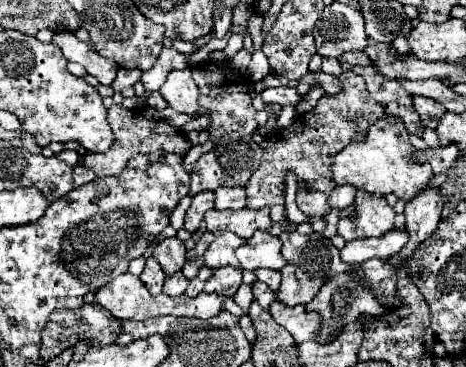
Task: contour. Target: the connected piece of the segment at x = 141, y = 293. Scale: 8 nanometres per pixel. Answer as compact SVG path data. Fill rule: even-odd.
M124 273L118 275L114 281L110 281L108 285L100 287L96 291L96 303L100 303L104 309L108 309L116 319L134 319L134 321L146 321L150 317L160 317L160 315L174 315L174 317L194 317L194 319L210 319L216 317L218 313L224 311L224 297L220 295L208 295L208 293L200 293L198 297L190 299L186 295L180 297L170 297L166 293L160 295L150 295L146 291L146 287L140 283L138 277L134 277L132 273Z

